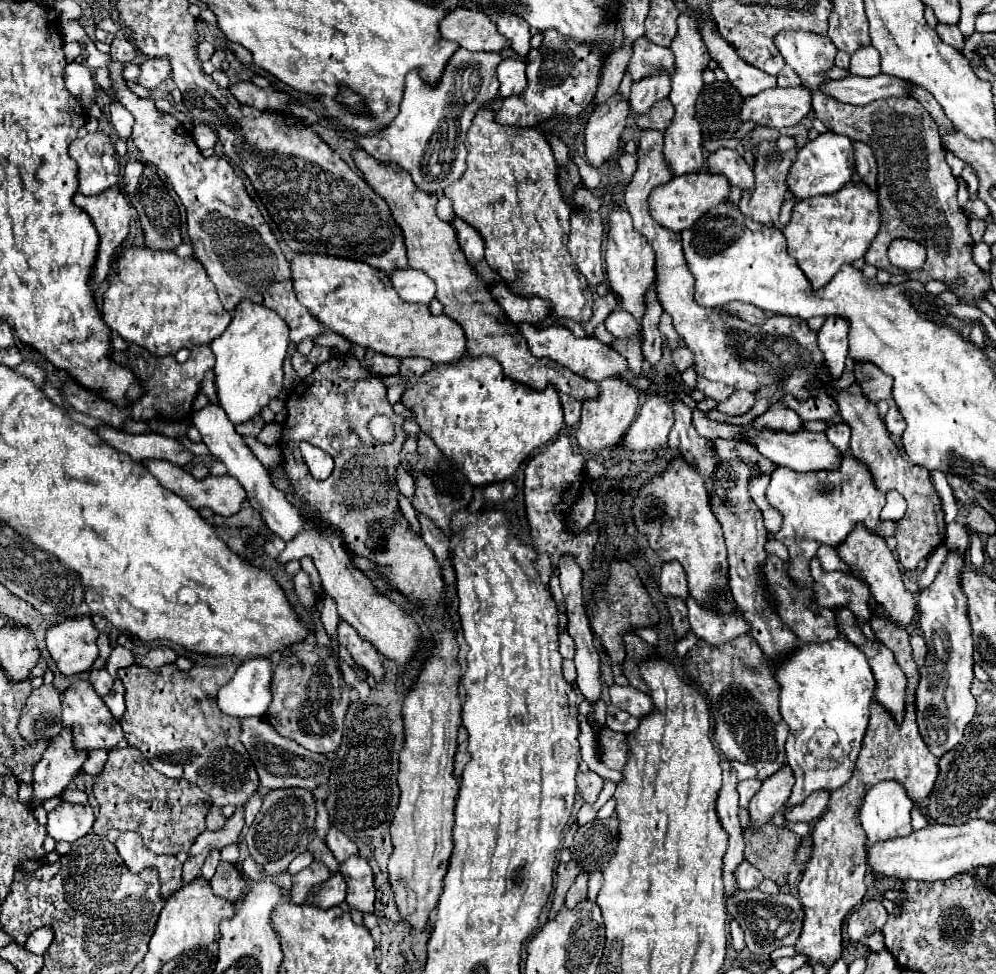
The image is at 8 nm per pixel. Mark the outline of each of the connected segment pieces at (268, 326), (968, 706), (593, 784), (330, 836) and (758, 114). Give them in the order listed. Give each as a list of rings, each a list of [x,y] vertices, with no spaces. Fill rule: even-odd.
[[[241,301],[235,311],[229,327],[223,335],[211,341],[215,355],[215,387],[219,405],[233,423],[243,423],[257,417],[271,399],[287,399],[283,393],[283,357],[289,347],[289,329],[283,319],[253,301]]]
[[[949,549],[935,581],[917,597],[917,607],[921,613],[919,629],[929,649],[923,669],[919,669],[921,681],[915,691],[917,727],[925,745],[935,757],[943,757],[961,743],[963,731],[975,715],[975,699],[969,693],[973,681],[973,639],[967,617],[967,597],[959,581],[965,561],[965,555]]]
[[[593,771],[579,773],[577,775],[577,789],[579,789],[579,795],[585,799],[585,803],[595,803],[597,795],[603,789],[603,779]]]
[[[335,827],[329,829],[325,843],[327,843],[327,847],[331,849],[331,853],[337,857],[337,861],[341,861],[341,863],[343,863],[345,859],[349,859],[349,857],[353,857],[353,855],[359,853],[357,845],[355,845],[345,833],[341,833],[341,831],[335,829]]]
[[[793,87],[793,89],[767,89],[755,97],[747,97],[747,105],[743,105],[743,121],[755,121],[757,125],[771,127],[771,129],[783,129],[797,125],[799,119],[803,119],[811,109],[811,93],[805,87]]]

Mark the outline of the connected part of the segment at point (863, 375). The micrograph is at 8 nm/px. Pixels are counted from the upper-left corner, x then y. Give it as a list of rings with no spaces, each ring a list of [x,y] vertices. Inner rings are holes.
[[[855,361],[853,373],[855,373],[855,385],[861,387],[863,397],[867,401],[871,401],[875,405],[879,401],[891,403],[891,389],[893,389],[891,375],[883,373],[877,365],[873,365],[869,361]]]

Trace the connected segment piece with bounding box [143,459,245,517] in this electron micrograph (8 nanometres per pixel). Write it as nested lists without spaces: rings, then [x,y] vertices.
[[[149,459],[143,461],[143,467],[147,471],[151,471],[151,475],[169,491],[173,491],[175,495],[183,497],[193,509],[201,509],[201,507],[209,507],[213,513],[229,517],[233,513],[237,513],[241,509],[241,503],[245,501],[245,489],[239,485],[239,481],[235,481],[235,477],[231,475],[223,475],[223,477],[205,477],[205,479],[195,479],[185,467],[173,465],[171,461],[165,459]]]

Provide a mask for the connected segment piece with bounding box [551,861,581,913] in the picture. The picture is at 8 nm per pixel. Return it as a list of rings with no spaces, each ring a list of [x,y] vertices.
[[[575,861],[569,863],[561,863],[557,867],[557,879],[555,879],[555,891],[553,891],[553,901],[551,901],[551,911],[561,911],[563,901],[565,901],[565,893],[569,891],[571,883],[575,881],[575,877],[581,873],[581,869],[575,865]]]

